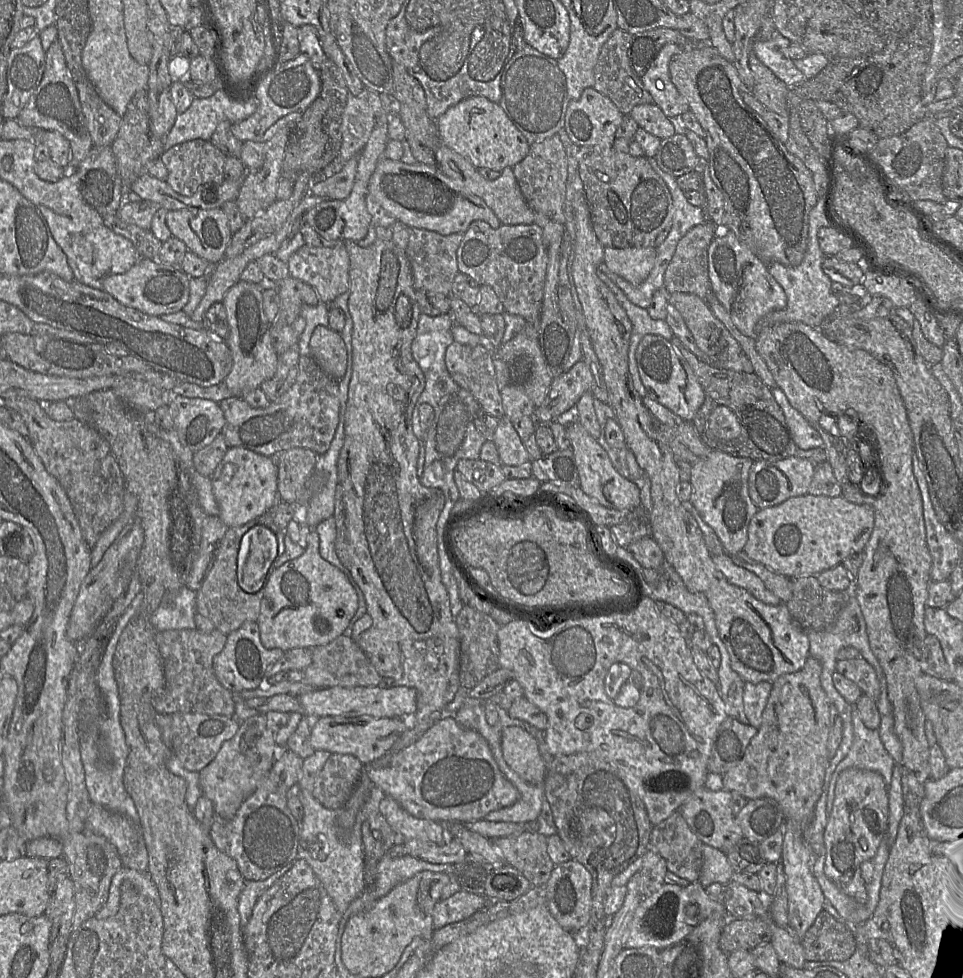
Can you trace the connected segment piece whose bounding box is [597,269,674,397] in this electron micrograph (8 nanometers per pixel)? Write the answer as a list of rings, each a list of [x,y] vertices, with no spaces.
[[[597,269],[597,276],[606,284],[614,294],[616,300],[624,308],[632,324],[630,346],[628,352],[628,369],[633,382],[633,387],[641,397],[646,396],[645,387],[641,381],[636,361],[636,350],[641,339],[647,334],[662,336],[667,340],[674,337],[669,325],[665,320],[652,319],[645,308],[641,308],[626,297],[624,292],[618,288],[607,275]]]

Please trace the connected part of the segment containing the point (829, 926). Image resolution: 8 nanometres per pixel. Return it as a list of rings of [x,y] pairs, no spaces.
[[[823,909],[801,939],[807,961],[845,961],[856,951],[852,927]]]

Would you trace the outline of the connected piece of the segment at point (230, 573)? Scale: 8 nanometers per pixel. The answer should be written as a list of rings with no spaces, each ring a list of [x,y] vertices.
[[[265,512],[242,526],[228,528],[218,546],[208,574],[201,587],[196,591],[196,611],[210,619],[215,629],[225,635],[238,629],[246,621],[257,622],[260,613],[260,602],[264,595],[264,587],[256,593],[247,593],[239,587],[237,582],[237,556],[241,539],[248,530],[257,525],[264,525],[275,532],[278,543],[277,557],[284,553],[286,533],[277,529],[270,517],[270,512]]]

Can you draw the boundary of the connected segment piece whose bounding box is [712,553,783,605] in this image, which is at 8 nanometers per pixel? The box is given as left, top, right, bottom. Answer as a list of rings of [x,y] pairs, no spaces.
[[[729,554],[714,555],[712,560],[731,584],[744,588],[764,603],[770,605],[783,603],[778,596],[767,589],[764,582],[755,573],[736,565]]]

